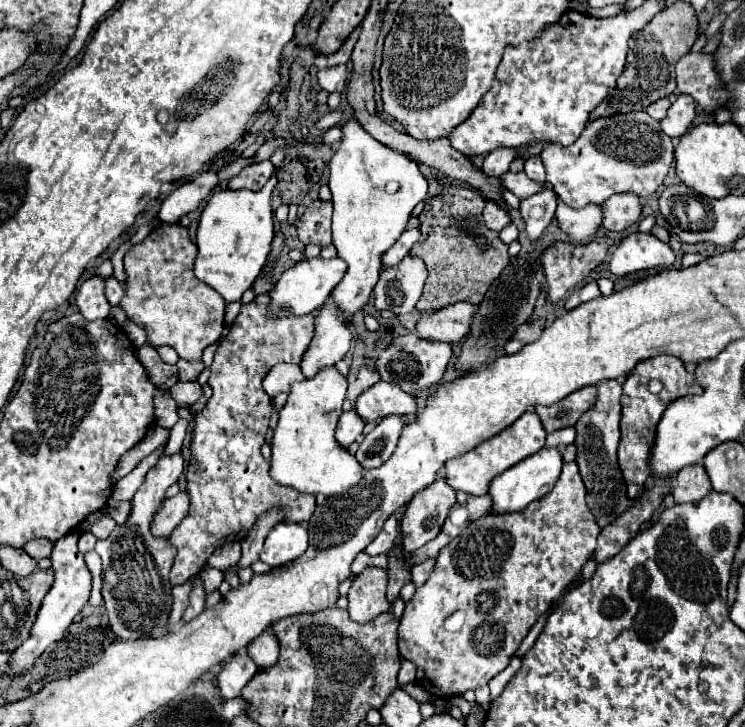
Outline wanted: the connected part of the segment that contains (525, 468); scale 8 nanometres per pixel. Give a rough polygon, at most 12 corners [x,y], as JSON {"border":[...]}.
{"border":[[543,448],[489,482],[489,514],[519,512],[557,482],[557,448]]}

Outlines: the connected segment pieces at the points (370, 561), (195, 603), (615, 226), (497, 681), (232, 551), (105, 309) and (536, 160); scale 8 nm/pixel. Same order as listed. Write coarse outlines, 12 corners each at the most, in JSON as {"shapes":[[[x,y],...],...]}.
{"shapes":[[[359,552],[353,560],[353,576],[367,566],[387,568],[387,556]],[[201,578],[193,580],[193,594],[183,620],[191,622],[205,610],[207,594]],[[635,194],[603,202],[603,226],[621,232],[641,216]],[[511,658],[509,666],[489,680],[491,701],[495,700],[511,676],[519,670],[521,660]],[[239,542],[219,546],[207,566],[221,572],[235,566],[241,558]],[[87,278],[75,298],[87,320],[107,318],[105,278]],[[539,156],[525,160],[525,174],[545,184],[545,166]]]}

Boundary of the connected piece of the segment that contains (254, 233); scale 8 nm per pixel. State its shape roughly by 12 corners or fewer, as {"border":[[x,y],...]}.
{"border":[[275,171],[215,192],[199,218],[195,276],[237,302],[273,240]]}

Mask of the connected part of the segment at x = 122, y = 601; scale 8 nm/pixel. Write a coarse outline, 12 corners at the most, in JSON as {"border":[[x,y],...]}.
{"border":[[163,456],[95,552],[119,640],[169,634],[175,548],[153,536],[183,456]]}

